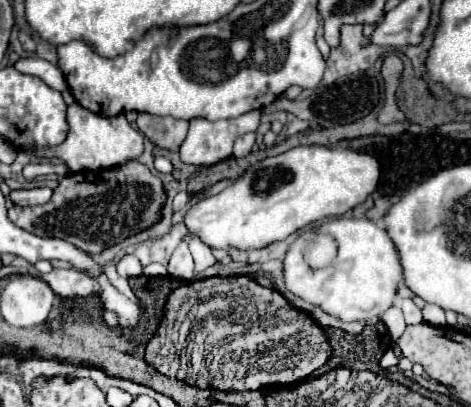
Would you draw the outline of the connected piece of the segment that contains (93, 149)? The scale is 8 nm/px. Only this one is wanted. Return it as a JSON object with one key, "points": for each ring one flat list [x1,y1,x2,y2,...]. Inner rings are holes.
{"points":[[79,103,69,105,69,137,65,143,57,145,57,149,35,149,33,153,39,157,59,157,65,165,77,173,83,169,109,169,121,165,129,159,137,159,143,153,143,133,139,133,133,125,127,123,125,115,119,113,115,117,103,117,91,113,89,109,81,107]]}

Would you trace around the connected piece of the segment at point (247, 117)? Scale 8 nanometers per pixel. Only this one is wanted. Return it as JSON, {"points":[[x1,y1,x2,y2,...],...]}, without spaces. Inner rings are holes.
{"points":[[259,111,243,113,237,119,219,119,219,121,209,121,209,119,201,119,201,117,191,119,189,133,187,133,185,141,179,145,181,161,189,163,189,165,207,165,209,167,223,159,229,159,233,143,237,139,237,129,239,129,239,135,243,135,247,131,255,131,259,127,259,119,261,119]]}

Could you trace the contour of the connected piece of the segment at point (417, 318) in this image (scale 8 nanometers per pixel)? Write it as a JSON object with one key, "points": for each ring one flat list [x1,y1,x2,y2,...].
{"points":[[403,299,403,301,401,301,401,309,403,309,405,321,407,321,409,325,417,325,417,323,423,321,423,317,421,317,421,309,419,309,411,299]]}

